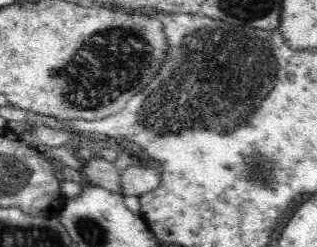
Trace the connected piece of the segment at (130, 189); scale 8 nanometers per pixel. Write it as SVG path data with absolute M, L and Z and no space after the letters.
M132 165L120 173L123 196L139 197L148 191L154 191L161 183L160 170L144 165Z

